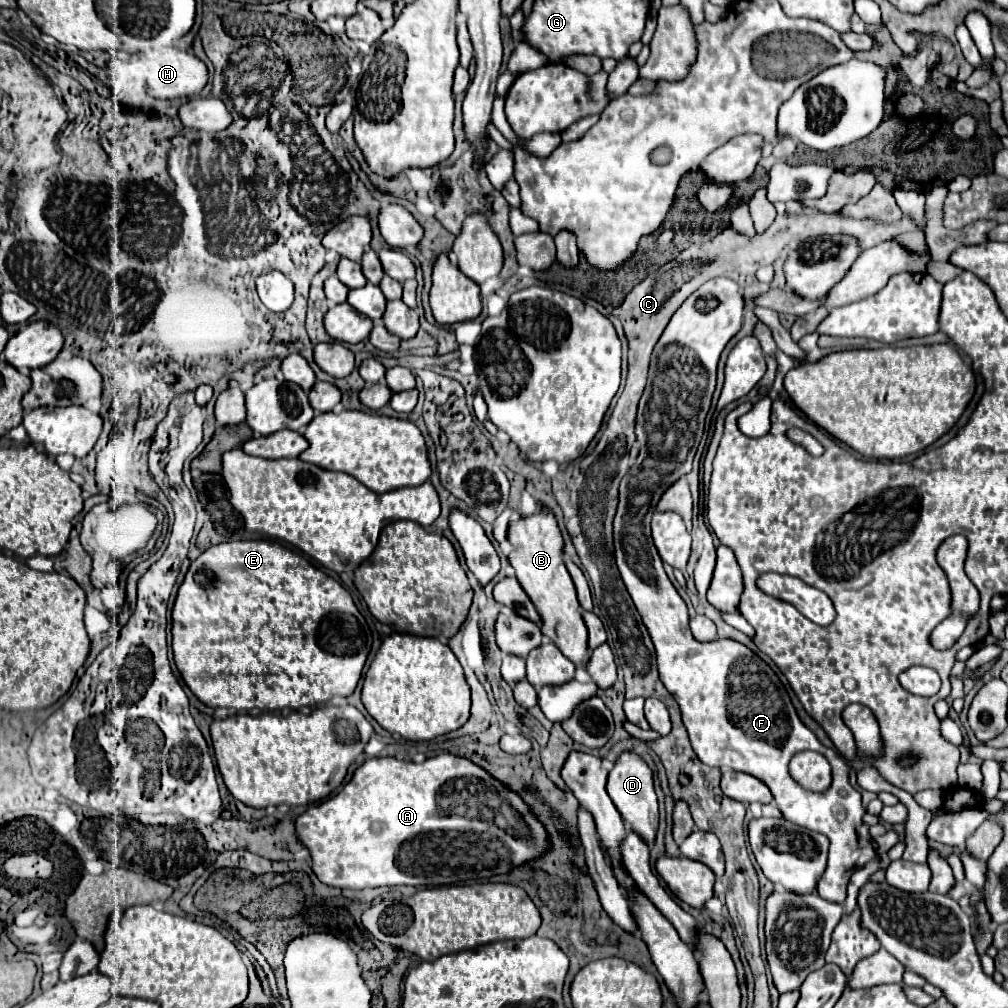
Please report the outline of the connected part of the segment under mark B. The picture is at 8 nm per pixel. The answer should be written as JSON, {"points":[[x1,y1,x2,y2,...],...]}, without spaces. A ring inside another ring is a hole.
{"points":[[545,506,531,516,521,516,515,522,509,522,507,540,513,550,509,552,509,564,515,568,519,584,525,588,527,596,535,604,543,624,541,630,547,638,551,638,557,648,577,666,587,662,587,628,581,618,581,606,577,602,573,580,563,566,563,536,557,526,557,520,551,510]]}

